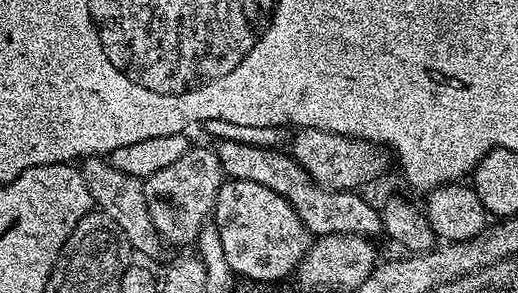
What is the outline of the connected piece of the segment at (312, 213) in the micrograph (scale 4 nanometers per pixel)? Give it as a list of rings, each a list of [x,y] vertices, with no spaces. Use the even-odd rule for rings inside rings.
[[[225,136],[214,145],[218,163],[224,168],[225,178],[234,181],[254,181],[278,191],[298,211],[299,218],[309,233],[319,237],[328,234],[356,234],[376,237],[383,232],[380,210],[368,203],[355,190],[324,189],[313,181],[309,173],[287,152],[276,147],[251,145]]]

